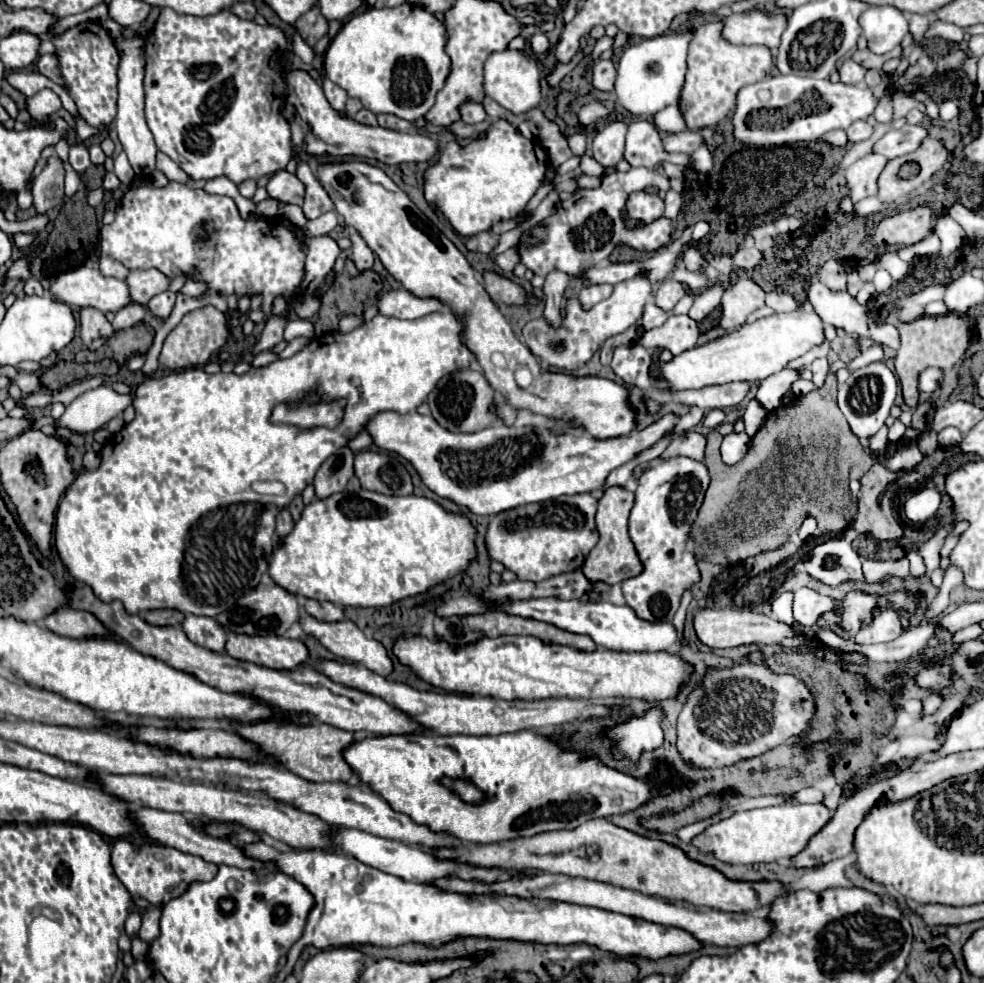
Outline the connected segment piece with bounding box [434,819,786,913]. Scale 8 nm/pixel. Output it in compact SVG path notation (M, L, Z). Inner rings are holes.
M592 819L574 831L548 831L534 837L524 837L506 843L468 843L456 849L434 851L440 859L458 859L482 867L502 867L502 869L532 869L542 873L564 873L572 877L586 877L594 881L604 881L620 885L626 889L640 891L644 895L656 895L664 899L674 899L680 903L690 903L694 907L710 907L720 911L748 913L762 907L770 907L772 901L784 895L786 887L780 881L732 881L724 877L718 869L702 865L686 857L686 853L666 841L648 839L632 833L624 827L614 825L608 819Z

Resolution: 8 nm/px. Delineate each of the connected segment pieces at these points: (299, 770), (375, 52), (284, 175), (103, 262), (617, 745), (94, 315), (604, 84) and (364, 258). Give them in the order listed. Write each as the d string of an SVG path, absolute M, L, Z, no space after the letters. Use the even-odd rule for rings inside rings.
M262 721L256 725L242 725L240 735L258 743L262 751L276 755L278 761L292 773L300 775L306 781L324 783L324 781L352 781L354 773L352 767L344 761L344 749L356 741L354 733L330 727L326 723L318 723L312 727L298 727L288 721L274 723L274 721Z
M404 3L392 9L368 9L364 13L348 19L338 35L332 39L324 53L324 75L340 85L350 97L362 101L364 109L372 113L392 113L406 121L416 121L426 115L434 105L436 93L444 87L444 81L450 73L450 57L444 51L446 29L444 25L424 7Z
M286 169L276 173L270 183L266 185L268 195L278 199L280 203L294 203L294 205L302 205L304 203L304 183L294 175L288 173Z
M102 255L102 257L100 257L100 273L110 275L110 277L116 277L116 279L126 279L128 269L126 269L120 261Z
M654 707L644 717L632 717L628 723L608 729L614 741L614 755L638 761L642 751L652 751L662 745L662 709Z
M84 307L80 311L80 337L90 351L102 347L112 333L114 329L110 321L104 317L104 313L92 307Z
M598 61L592 67L592 77L594 77L594 87L604 93L614 91L614 79L616 79L616 67L612 61Z
M350 233L350 239L352 239L352 261L358 267L358 271L372 269L376 259L374 251L366 245L366 241L358 233Z

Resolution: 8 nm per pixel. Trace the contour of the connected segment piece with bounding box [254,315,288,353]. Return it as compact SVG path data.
M270 315L270 317L266 317L264 329L262 329L262 345L256 345L254 353L268 351L276 343L280 343L282 341L282 331L284 331L286 323L288 323L288 317L282 317L282 315Z

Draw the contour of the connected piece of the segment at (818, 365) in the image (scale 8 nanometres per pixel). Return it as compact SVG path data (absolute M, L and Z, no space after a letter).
M816 359L812 365L810 365L810 371L812 371L812 383L816 385L816 387L820 387L820 385L824 385L824 379L826 379L826 375L828 375L828 371L830 371L830 367L828 367L828 361L826 359Z

